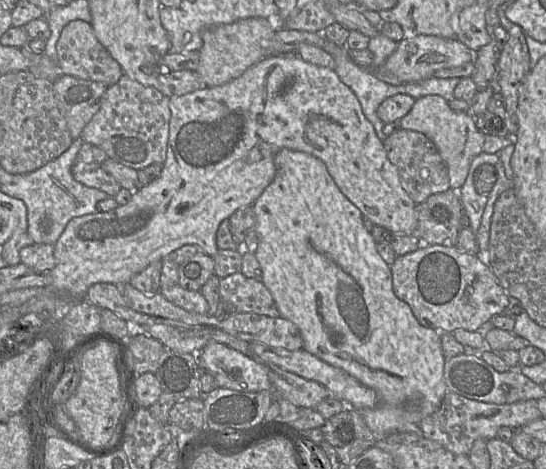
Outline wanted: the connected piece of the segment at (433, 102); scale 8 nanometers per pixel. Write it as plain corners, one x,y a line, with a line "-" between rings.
427,95
415,100
410,112
398,121
399,128
425,134
436,146
447,166
451,189
459,190
469,173
473,159
483,152
485,134
480,132
474,118
467,112
456,112
440,95

